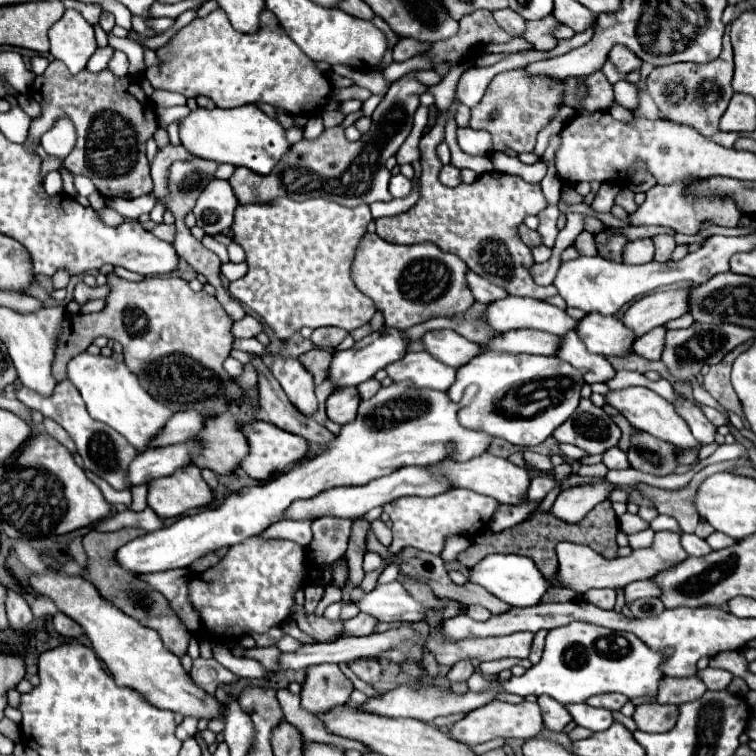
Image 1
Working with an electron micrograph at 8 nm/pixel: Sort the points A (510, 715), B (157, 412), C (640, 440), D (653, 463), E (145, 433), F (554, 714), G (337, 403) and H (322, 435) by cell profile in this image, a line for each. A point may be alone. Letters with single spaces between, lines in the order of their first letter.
A
B E
C D
F
G
H

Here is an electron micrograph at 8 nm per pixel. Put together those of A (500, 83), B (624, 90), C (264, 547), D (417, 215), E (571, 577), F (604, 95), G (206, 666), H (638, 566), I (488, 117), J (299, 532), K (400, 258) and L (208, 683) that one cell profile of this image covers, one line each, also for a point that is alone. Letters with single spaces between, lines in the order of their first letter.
A I
B
C
D
E H
F
G L
J
K

